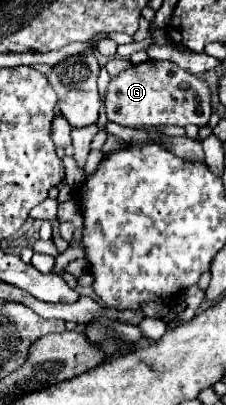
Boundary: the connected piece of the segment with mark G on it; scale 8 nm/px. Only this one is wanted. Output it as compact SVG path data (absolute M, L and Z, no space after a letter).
M150 60L120 72L110 80L106 94L106 116L110 122L148 128L148 126L206 126L210 120L210 84L170 60Z

